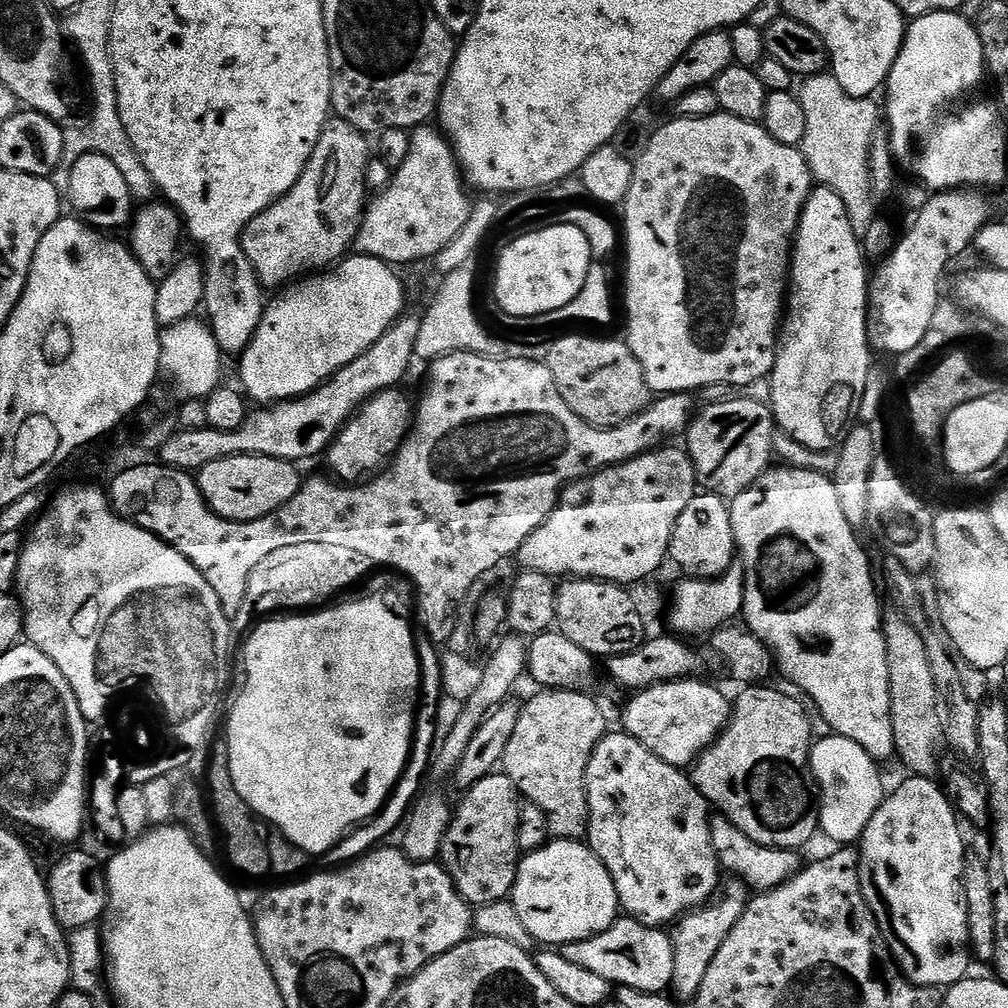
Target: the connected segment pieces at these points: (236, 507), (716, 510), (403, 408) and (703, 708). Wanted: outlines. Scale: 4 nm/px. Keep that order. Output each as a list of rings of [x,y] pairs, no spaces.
[[[265,456],[218,458],[218,462],[210,462],[198,469],[198,485],[205,502],[222,518],[257,520],[294,498],[302,483],[296,468],[295,463]]]
[[[704,490],[678,514],[670,538],[668,556],[678,567],[692,578],[711,578],[725,572],[737,555],[732,509],[729,501],[716,493]]]
[[[399,387],[387,388],[384,392],[369,397],[336,432],[326,449],[328,468],[336,475],[333,477],[344,482],[359,481],[375,473],[385,461],[395,455],[396,449],[403,443],[414,412],[413,401],[408,401],[407,394],[400,391]]]
[[[704,678],[666,680],[633,691],[624,708],[623,731],[633,736],[662,762],[681,770],[696,763],[699,756],[720,736],[732,717],[733,701],[727,700]]]

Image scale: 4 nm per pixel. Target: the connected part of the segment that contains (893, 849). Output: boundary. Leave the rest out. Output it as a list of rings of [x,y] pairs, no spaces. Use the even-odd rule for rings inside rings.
[[[912,776],[901,786],[897,792],[889,791],[884,800],[880,803],[880,808],[870,818],[863,836],[858,841],[858,851],[860,854],[860,881],[862,882],[862,894],[878,922],[880,932],[884,936],[884,941],[888,944],[888,949],[892,952],[892,958],[905,978],[911,984],[920,984],[924,988],[947,989],[958,981],[965,979],[968,972],[968,956],[970,960],[970,945],[968,943],[968,922],[967,922],[967,898],[963,888],[963,870],[965,846],[961,835],[958,834],[956,819],[958,813],[945,789],[936,785],[935,779],[926,776]]]

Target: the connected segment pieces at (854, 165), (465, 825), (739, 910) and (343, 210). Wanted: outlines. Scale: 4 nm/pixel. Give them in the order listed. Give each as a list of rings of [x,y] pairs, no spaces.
[[[808,78],[798,88],[802,110],[806,110],[806,134],[802,151],[808,159],[817,185],[834,190],[848,211],[852,227],[862,234],[874,219],[872,212],[872,179],[868,155],[874,130],[881,127],[882,112],[876,109],[876,100],[851,96],[842,90],[834,78]]]
[[[493,774],[482,778],[472,788],[463,793],[460,805],[455,805],[451,820],[441,839],[439,863],[443,864],[452,885],[460,893],[463,900],[473,906],[507,900],[512,895],[512,887],[516,881],[516,870],[522,853],[516,844],[516,826],[518,793],[510,777],[503,774]]]
[[[724,878],[721,879],[720,886],[716,889],[712,899],[707,900],[698,908],[685,912],[671,925],[674,974],[670,992],[675,999],[681,1002],[695,1001],[698,990],[702,986],[702,978],[706,976],[706,970],[710,968],[710,962],[714,958],[718,946],[722,946],[722,942],[726,942],[726,934],[730,934],[730,930],[734,930],[738,918],[742,918],[749,899],[750,889],[743,880]]]
[[[339,118],[329,119],[314,146],[312,157],[308,159],[308,165],[302,170],[295,186],[280,199],[275,200],[269,208],[263,208],[244,227],[240,237],[241,249],[246,254],[248,266],[256,272],[257,279],[265,289],[279,289],[297,278],[327,269],[345,259],[356,239],[362,205],[366,200],[364,171],[370,159],[368,140],[369,137],[350,122]]]

